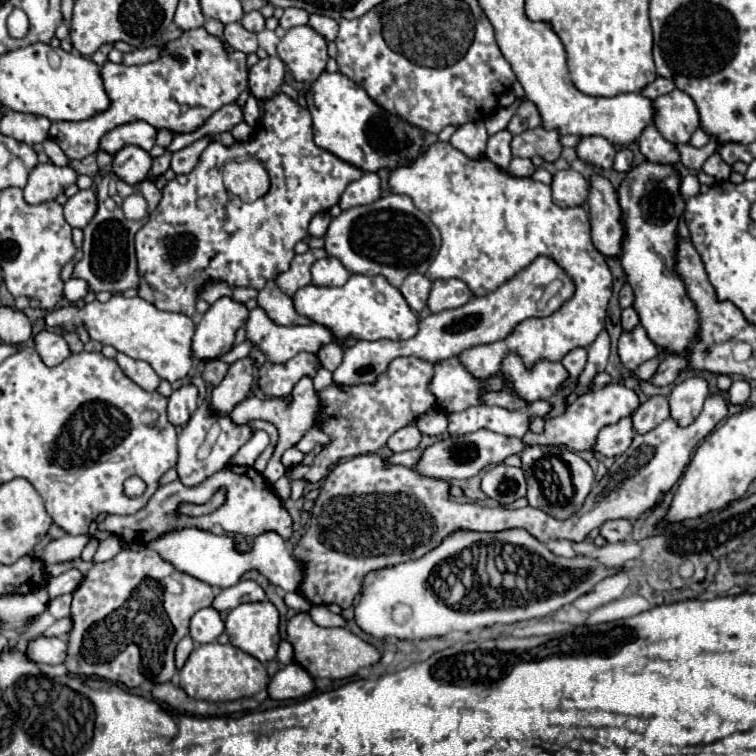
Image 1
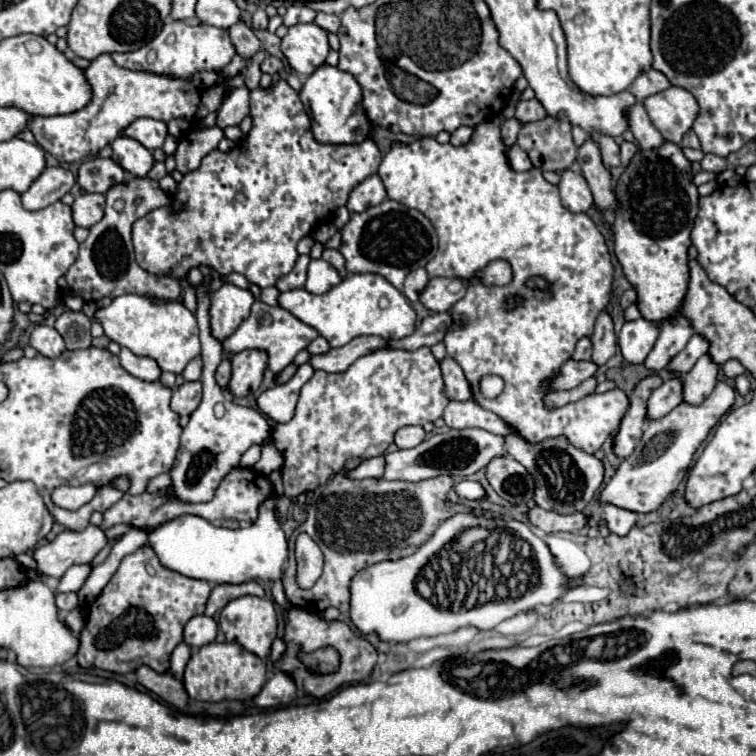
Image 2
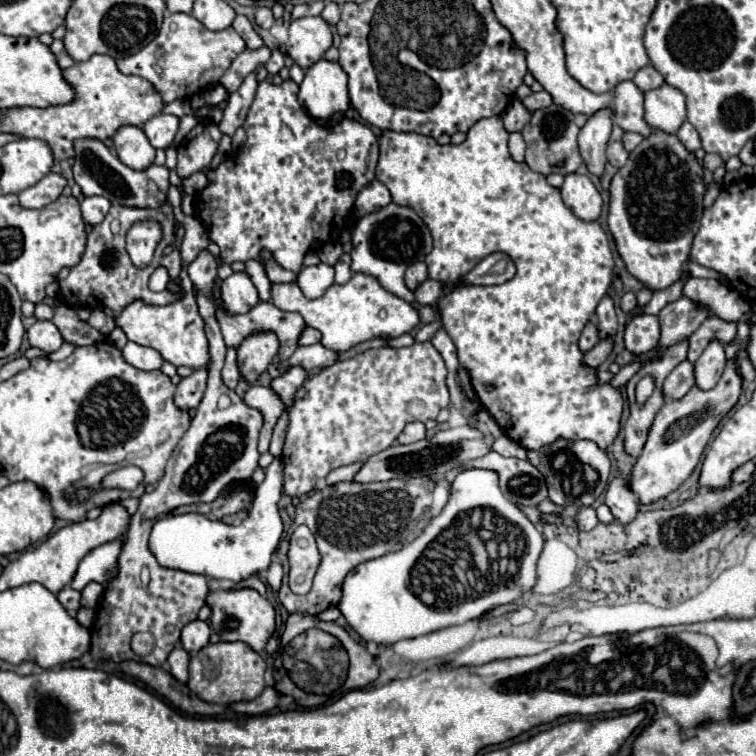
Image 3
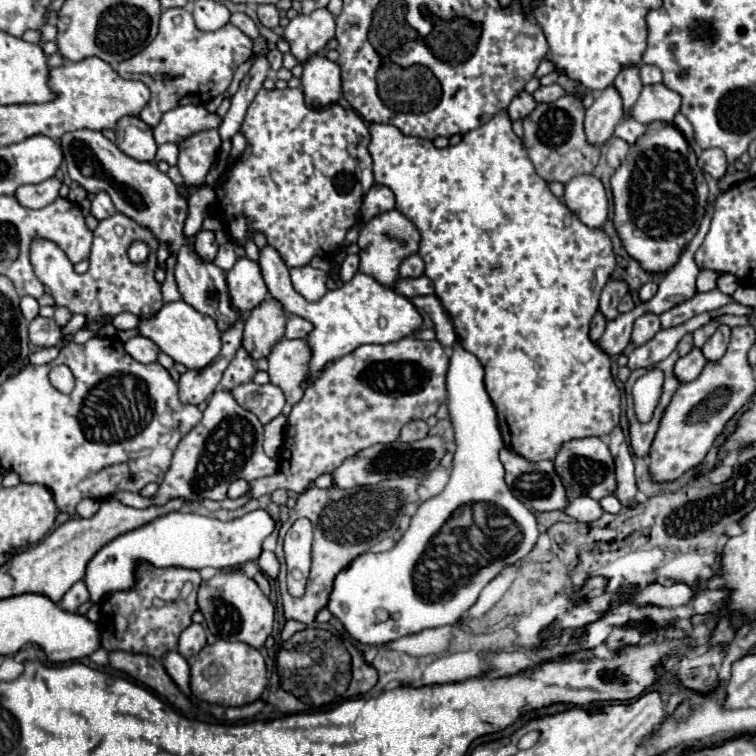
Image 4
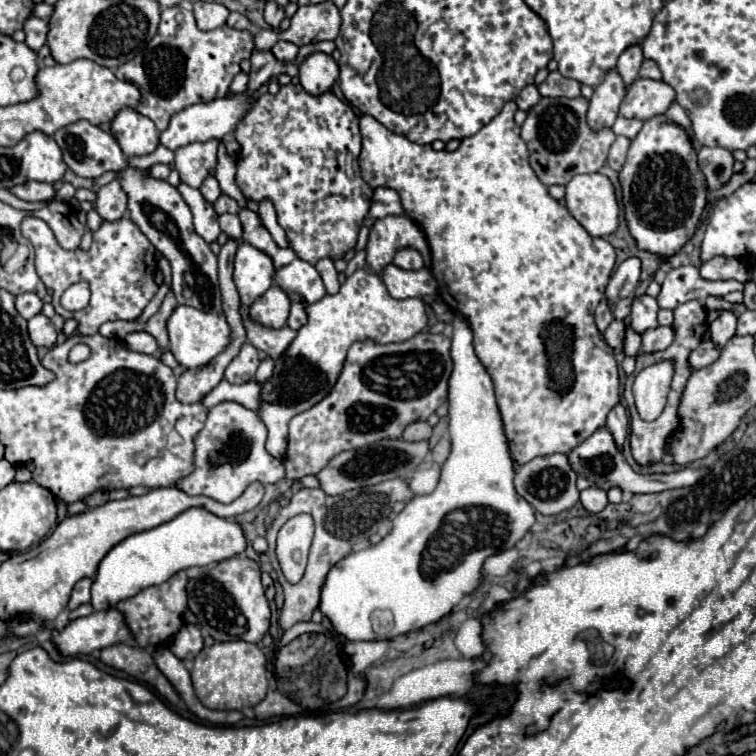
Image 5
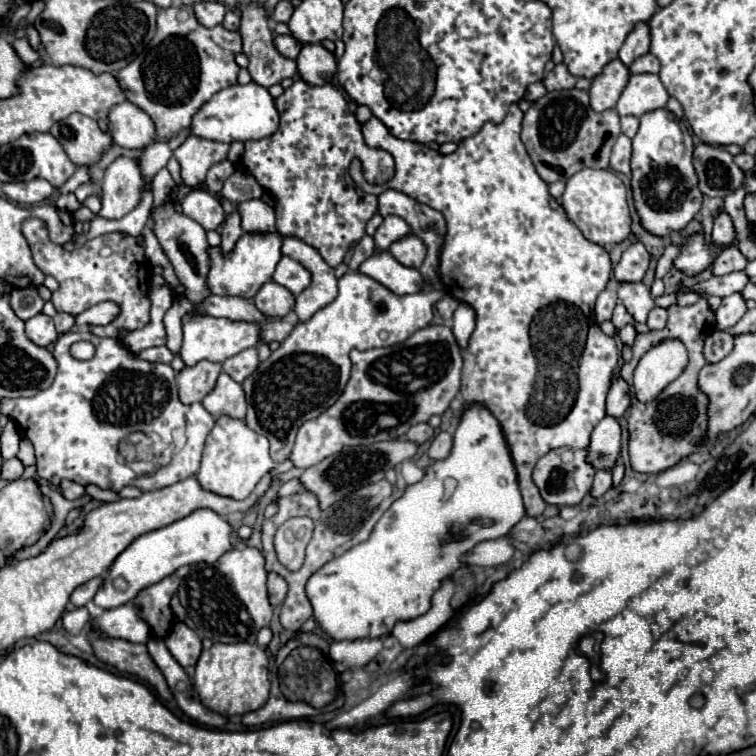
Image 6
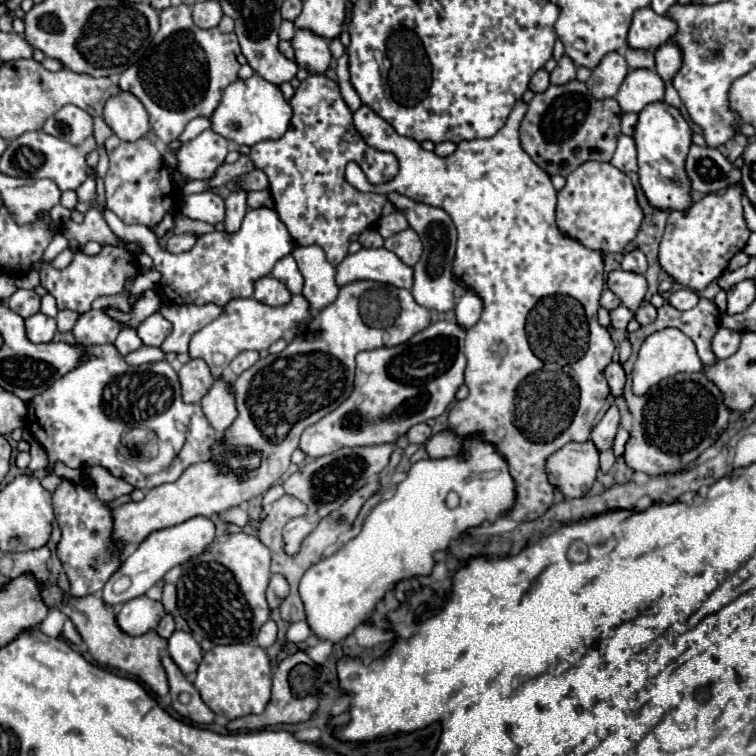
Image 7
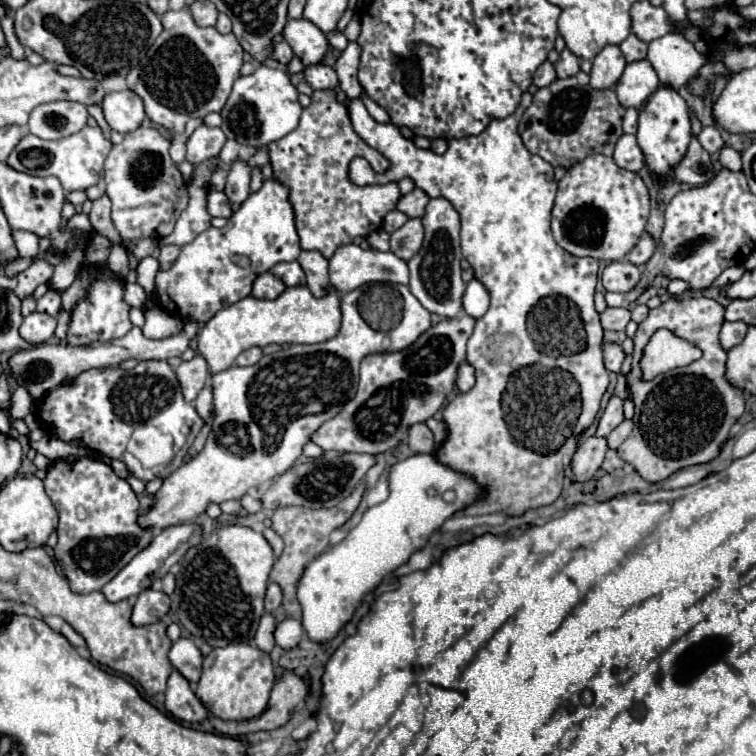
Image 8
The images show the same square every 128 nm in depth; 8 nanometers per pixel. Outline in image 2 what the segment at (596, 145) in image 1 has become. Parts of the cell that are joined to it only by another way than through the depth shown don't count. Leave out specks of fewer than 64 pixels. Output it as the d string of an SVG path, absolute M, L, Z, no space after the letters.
M600 134L600 136L596 136L596 142L600 144L604 166L606 168L620 166L620 146L614 142L614 138L606 136L606 134Z

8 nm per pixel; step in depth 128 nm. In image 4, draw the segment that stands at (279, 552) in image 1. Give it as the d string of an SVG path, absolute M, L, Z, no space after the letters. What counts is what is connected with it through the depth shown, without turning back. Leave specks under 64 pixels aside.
M254 510L242 518L222 522L192 512L170 512L154 522L126 532L106 544L86 568L86 586L94 604L108 598L112 592L126 592L136 586L136 568L144 560L156 568L240 568L248 560L256 560L262 552L262 542L274 530L274 520L264 510Z

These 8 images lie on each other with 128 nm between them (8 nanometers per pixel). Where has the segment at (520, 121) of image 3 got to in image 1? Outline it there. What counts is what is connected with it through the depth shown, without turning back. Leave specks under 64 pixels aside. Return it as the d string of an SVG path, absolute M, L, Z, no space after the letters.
M500 130L494 136L488 138L488 148L486 148L486 156L498 164L498 168L508 170L508 164L512 160L512 152L510 152L510 142L512 142L512 134L508 130Z

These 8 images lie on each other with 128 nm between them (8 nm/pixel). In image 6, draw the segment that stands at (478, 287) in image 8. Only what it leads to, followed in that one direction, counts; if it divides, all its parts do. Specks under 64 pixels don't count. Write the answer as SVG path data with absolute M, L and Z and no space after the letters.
M462 302L454 312L454 326L452 326L454 336L462 348L468 346L468 338L474 332L474 324L476 324L476 312L472 310L472 306Z

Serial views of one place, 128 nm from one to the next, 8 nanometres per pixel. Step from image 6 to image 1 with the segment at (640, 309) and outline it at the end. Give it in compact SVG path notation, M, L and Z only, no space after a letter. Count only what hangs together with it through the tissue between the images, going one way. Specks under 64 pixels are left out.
M638 324L636 328L632 328L632 332L622 332L618 340L618 356L628 370L636 370L642 362L658 356L658 346Z

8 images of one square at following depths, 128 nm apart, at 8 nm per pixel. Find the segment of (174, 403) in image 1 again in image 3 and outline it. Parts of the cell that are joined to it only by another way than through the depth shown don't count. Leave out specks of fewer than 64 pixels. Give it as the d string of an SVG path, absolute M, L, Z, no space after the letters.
M198 368L190 376L182 378L180 384L176 386L176 398L174 398L176 406L182 410L194 410L206 392L206 380L208 380L206 368Z

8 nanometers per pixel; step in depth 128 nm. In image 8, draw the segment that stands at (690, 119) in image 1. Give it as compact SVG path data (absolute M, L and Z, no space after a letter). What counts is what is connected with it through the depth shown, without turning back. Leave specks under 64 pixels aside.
M636 60L626 64L624 74L616 82L614 90L622 106L640 108L658 86L660 86L660 80L652 64L648 64L648 60Z

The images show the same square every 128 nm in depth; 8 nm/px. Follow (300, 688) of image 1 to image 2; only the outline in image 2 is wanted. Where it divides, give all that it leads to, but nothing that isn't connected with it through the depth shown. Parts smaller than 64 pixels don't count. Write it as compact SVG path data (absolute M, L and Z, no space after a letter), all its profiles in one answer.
M276 672L272 680L264 684L264 690L254 698L258 708L280 708L296 698L296 686L284 672Z

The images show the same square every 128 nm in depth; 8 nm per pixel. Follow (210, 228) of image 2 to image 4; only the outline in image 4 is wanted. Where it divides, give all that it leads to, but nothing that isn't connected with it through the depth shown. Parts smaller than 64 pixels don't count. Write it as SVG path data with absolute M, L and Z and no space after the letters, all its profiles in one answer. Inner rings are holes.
M262 88L248 106L240 132L246 138L246 150L242 152L242 160L238 158L236 164L228 170L226 178L216 184L214 204L216 212L220 212L228 220L226 230L230 238L244 244L254 230L262 230L268 238L268 244L282 254L284 262L290 268L306 266L314 256L324 258L338 252L344 244L346 232L360 218L360 204L364 200L360 164L370 164L368 124L356 114L356 110L346 110L340 104L328 104L324 108L306 106L300 88ZM134 242L128 250L128 256L132 262L144 262L148 258L148 246L144 242Z

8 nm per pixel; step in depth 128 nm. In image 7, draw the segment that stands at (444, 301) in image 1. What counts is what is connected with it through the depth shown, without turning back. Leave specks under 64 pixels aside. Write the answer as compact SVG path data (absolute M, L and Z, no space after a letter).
M360 248L336 266L338 288L356 280L374 280L410 290L412 268L386 248Z

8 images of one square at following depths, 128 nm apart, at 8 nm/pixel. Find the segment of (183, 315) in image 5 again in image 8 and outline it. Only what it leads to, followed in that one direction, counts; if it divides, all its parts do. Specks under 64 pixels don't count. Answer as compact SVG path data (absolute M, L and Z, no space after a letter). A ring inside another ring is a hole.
M308 286L286 288L276 300L258 300L246 296L244 300L220 310L198 334L198 350L206 358L210 372L216 374L234 366L236 356L252 346L266 344L316 344L330 340L340 330L340 294L328 286L322 298L314 298ZM206 386L192 404L198 410L200 418L204 420L204 424L206 424L210 420L210 416L212 416L212 392L210 392L210 386Z

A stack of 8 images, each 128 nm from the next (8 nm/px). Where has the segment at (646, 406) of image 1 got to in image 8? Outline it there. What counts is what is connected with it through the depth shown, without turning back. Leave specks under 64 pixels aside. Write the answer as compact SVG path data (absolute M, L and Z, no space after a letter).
M738 320L738 322L726 322L726 324L722 326L722 332L720 332L722 348L724 348L724 350L730 350L730 348L738 346L738 344L744 340L746 330L748 330L748 324L744 324L742 320Z

